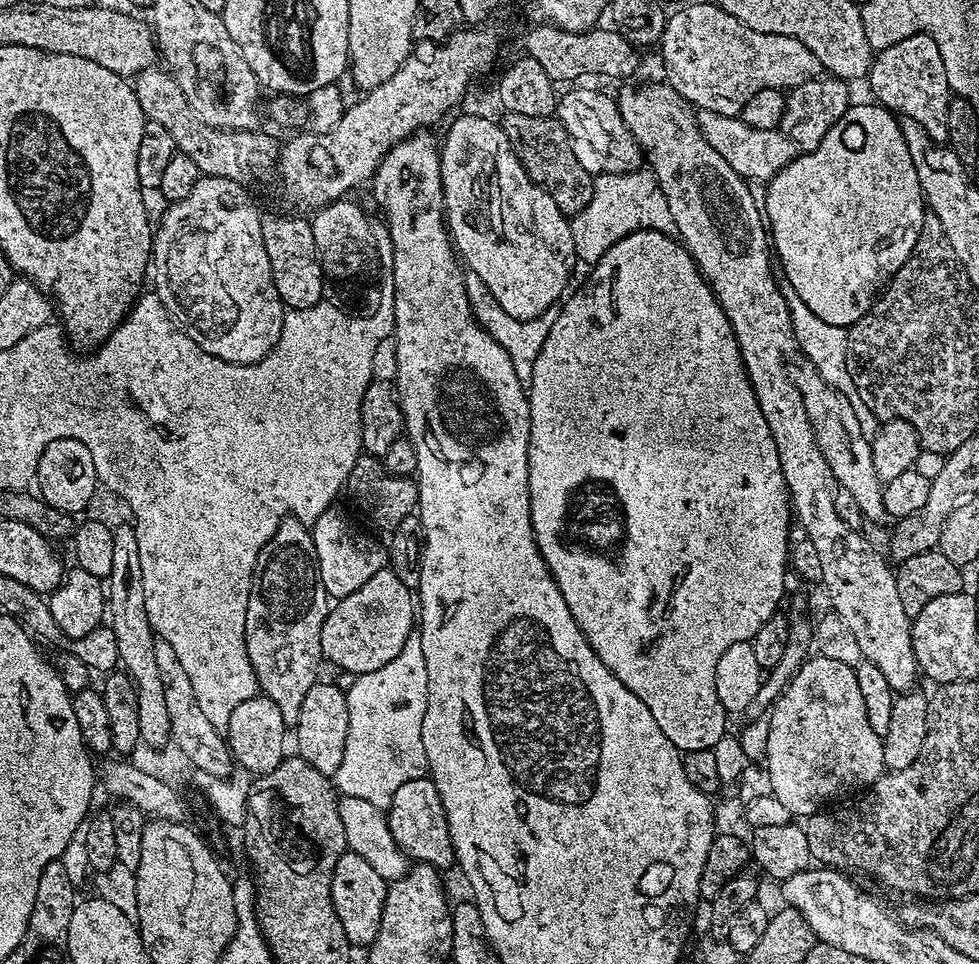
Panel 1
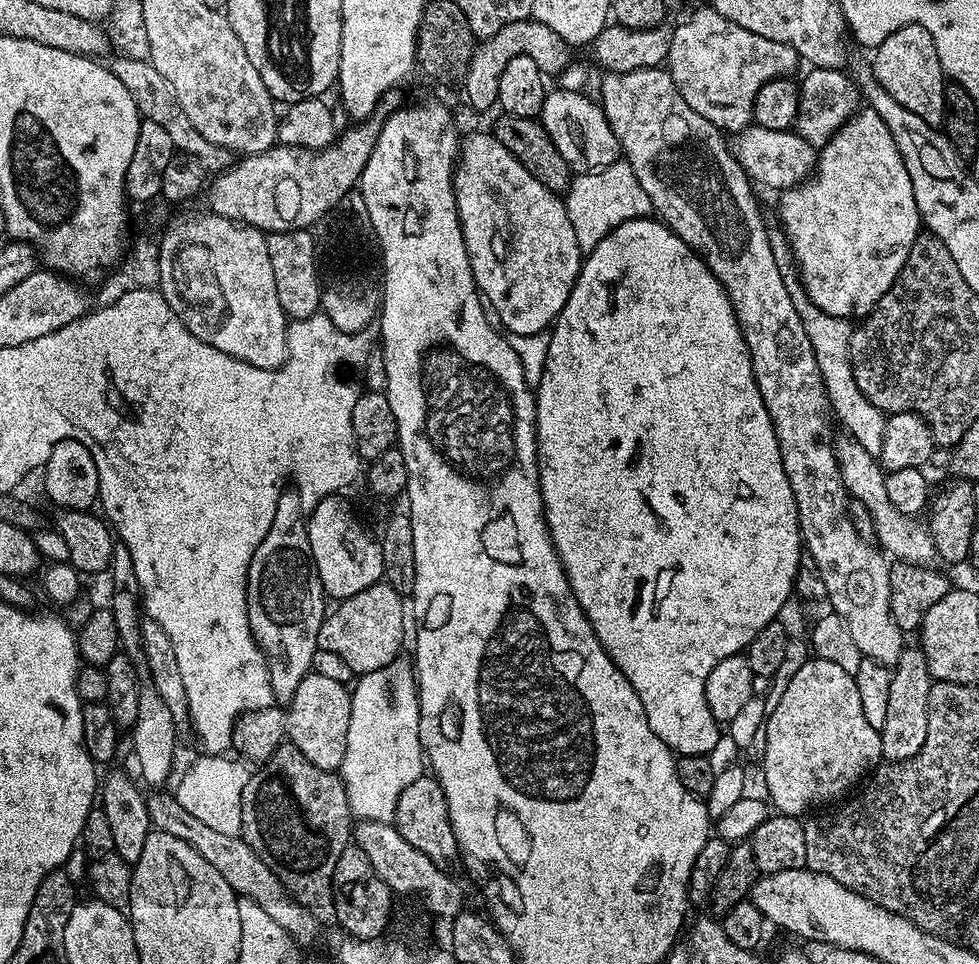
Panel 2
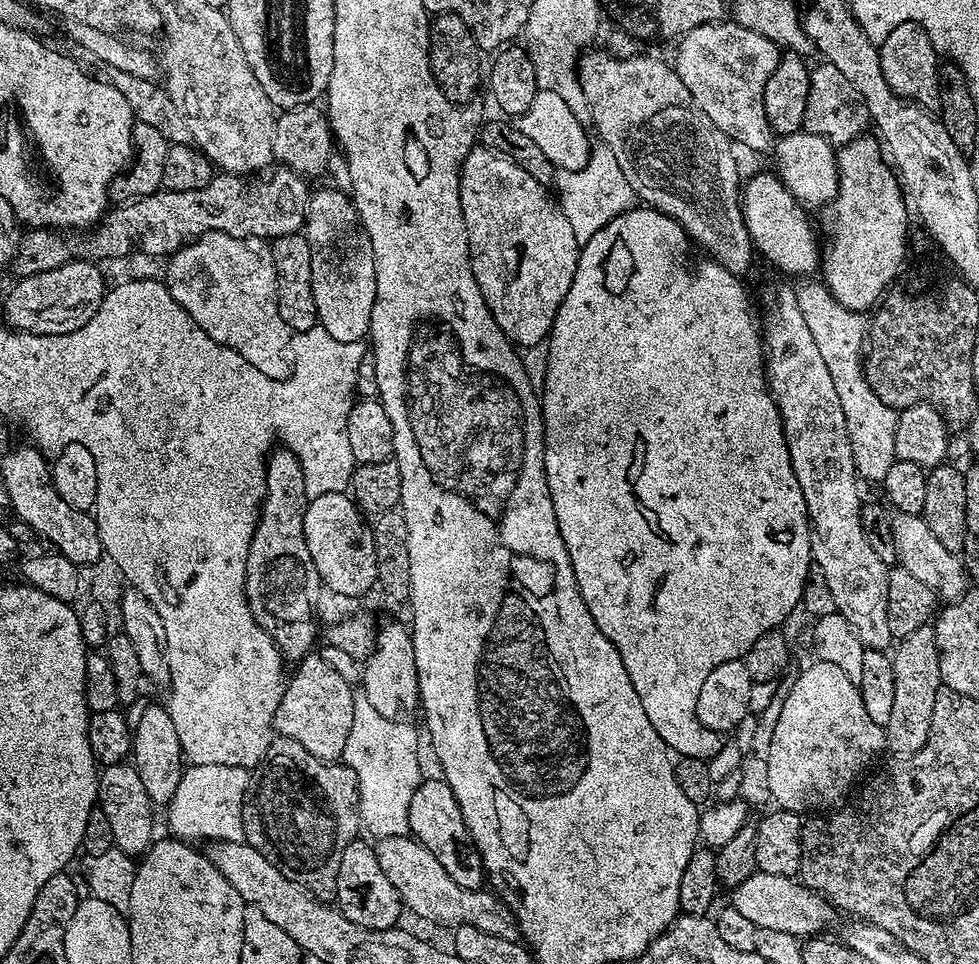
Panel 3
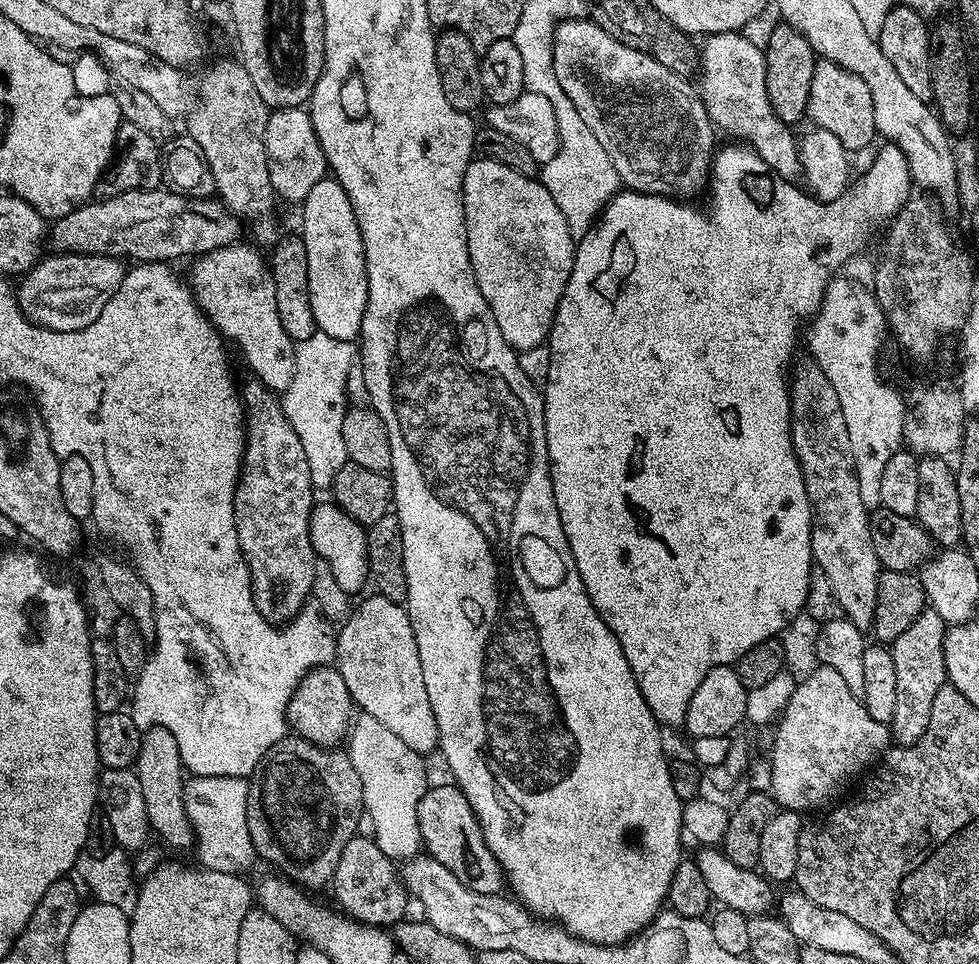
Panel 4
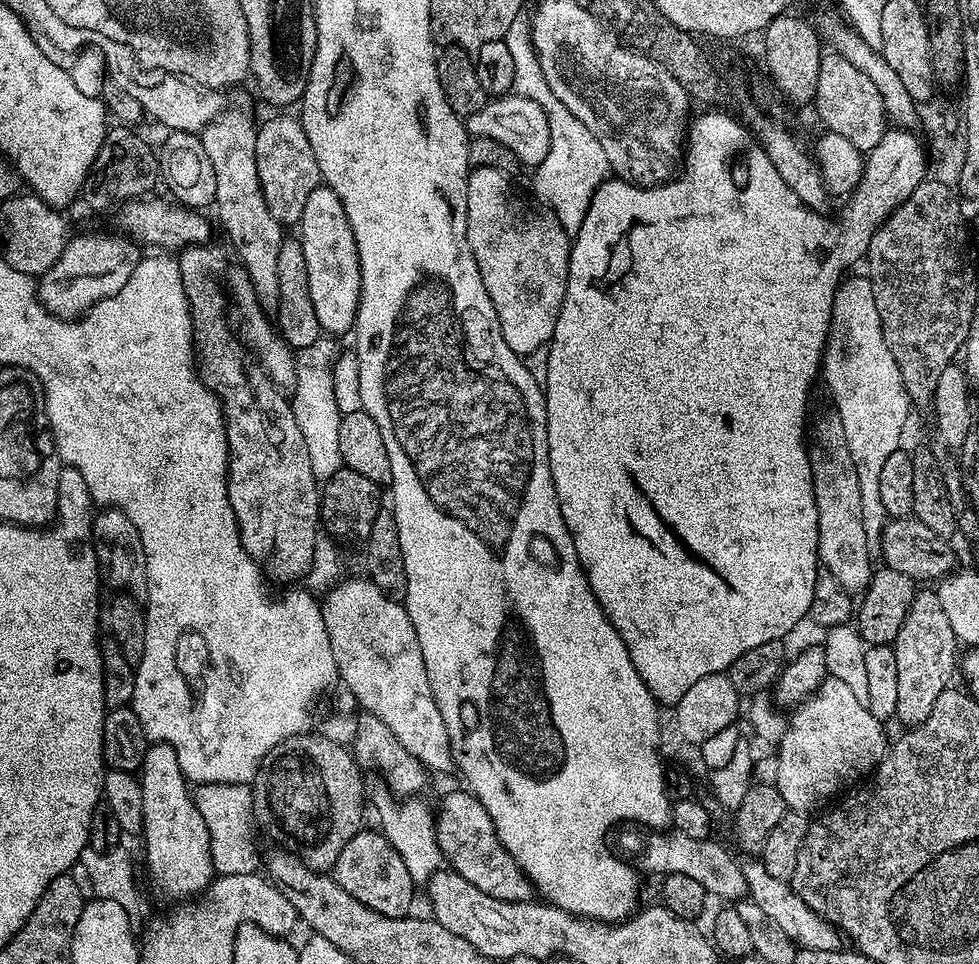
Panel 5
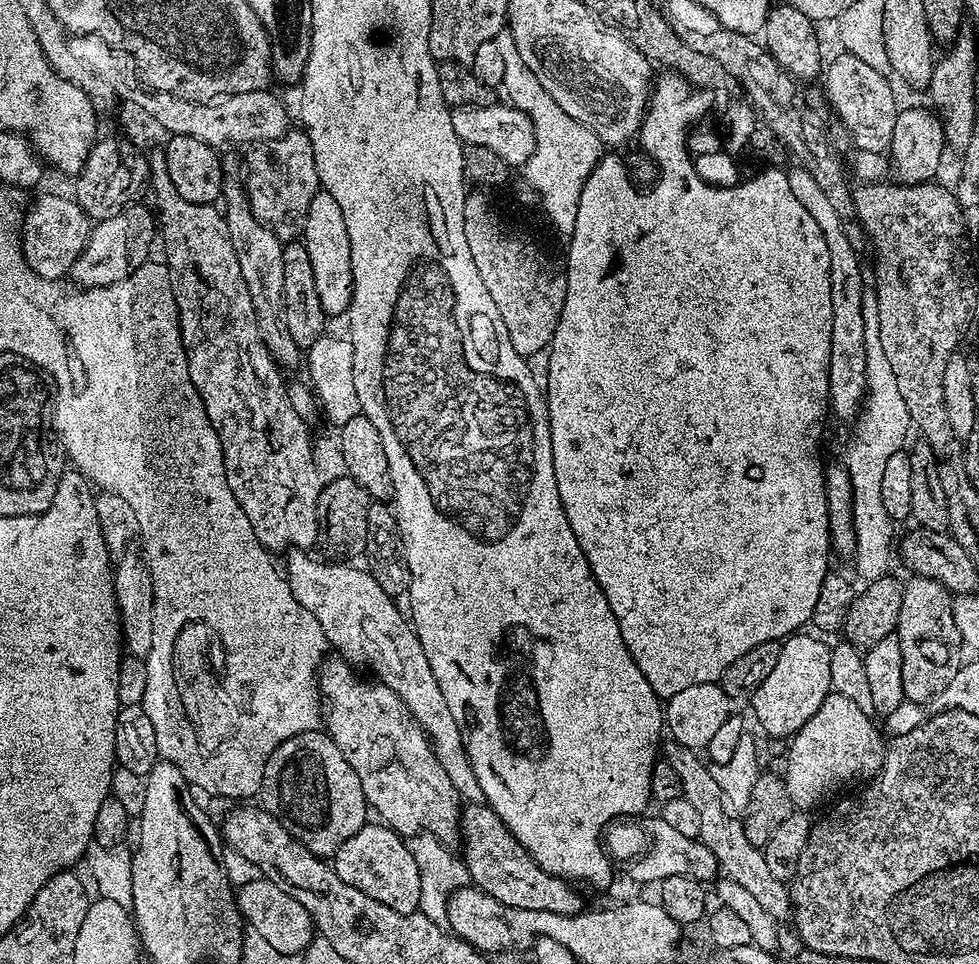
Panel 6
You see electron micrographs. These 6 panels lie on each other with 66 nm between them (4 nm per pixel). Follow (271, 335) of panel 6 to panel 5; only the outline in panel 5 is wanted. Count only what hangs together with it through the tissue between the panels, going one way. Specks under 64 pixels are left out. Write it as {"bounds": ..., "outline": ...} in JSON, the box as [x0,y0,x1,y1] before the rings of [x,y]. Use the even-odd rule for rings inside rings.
{"bounds":[199,107,286,314],"outline":[[[229,107],[227,110],[220,113],[215,120],[211,120],[208,125],[204,128],[204,131],[199,133],[199,138],[202,142],[202,146],[205,147],[206,156],[210,158],[210,163],[214,166],[215,175],[215,185],[217,186],[217,196],[214,203],[214,211],[216,210],[215,219],[218,221],[220,219],[220,224],[224,227],[224,232],[228,235],[228,240],[232,243],[231,251],[237,252],[240,255],[239,263],[242,265],[244,272],[247,273],[250,278],[250,282],[254,286],[254,294],[256,295],[256,300],[259,302],[260,307],[264,309],[265,312],[272,314],[275,313],[276,307],[278,306],[278,250],[282,250],[282,242],[286,239],[285,229],[279,224],[279,222],[274,218],[274,214],[270,214],[270,206],[266,206],[266,198],[264,197],[264,191],[260,185],[260,179],[258,178],[258,162],[256,161],[256,129],[258,127],[257,121],[252,121],[252,116],[248,112],[243,112],[240,108]]]}

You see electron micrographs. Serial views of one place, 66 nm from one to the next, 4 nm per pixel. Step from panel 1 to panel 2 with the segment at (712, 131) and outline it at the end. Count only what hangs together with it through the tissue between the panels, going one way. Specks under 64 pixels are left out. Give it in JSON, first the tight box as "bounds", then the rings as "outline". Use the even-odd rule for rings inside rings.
{"bounds":[731,126,817,190],"outline":[[[749,126],[743,132],[731,137],[732,156],[744,168],[748,179],[757,185],[765,184],[768,188],[783,190],[801,183],[815,169],[817,149],[813,148],[806,138],[802,138],[795,130],[766,130]]]}

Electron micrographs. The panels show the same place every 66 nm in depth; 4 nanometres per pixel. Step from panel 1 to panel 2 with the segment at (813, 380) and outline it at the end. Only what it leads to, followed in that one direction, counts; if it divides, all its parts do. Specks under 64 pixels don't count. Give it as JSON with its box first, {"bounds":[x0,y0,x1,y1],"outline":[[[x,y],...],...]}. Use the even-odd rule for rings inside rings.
{"bounds":[834,434,937,565],"outline":[[[847,434],[837,435],[834,447],[844,488],[853,501],[868,509],[868,513],[872,516],[872,522],[874,522],[875,536],[879,547],[893,561],[902,564],[931,565],[937,559],[932,536],[926,531],[923,523],[919,524],[919,519],[902,514],[902,510],[898,510],[890,502],[890,498],[886,494],[885,473],[882,471],[881,465]]]}

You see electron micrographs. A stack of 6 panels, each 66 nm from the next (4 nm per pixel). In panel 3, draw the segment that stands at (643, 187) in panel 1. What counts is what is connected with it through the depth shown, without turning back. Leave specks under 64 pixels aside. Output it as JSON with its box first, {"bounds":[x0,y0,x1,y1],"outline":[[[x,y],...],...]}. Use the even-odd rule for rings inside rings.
{"bounds":[554,142,638,245],"outline":[[[602,142],[591,149],[584,168],[576,172],[560,170],[555,173],[554,192],[580,245],[590,242],[590,238],[594,238],[594,234],[598,234],[598,230],[605,228],[611,220],[618,218],[618,214],[629,212],[638,200],[630,182],[626,182],[626,174],[622,174],[622,166],[618,166],[618,158],[614,158]]]}

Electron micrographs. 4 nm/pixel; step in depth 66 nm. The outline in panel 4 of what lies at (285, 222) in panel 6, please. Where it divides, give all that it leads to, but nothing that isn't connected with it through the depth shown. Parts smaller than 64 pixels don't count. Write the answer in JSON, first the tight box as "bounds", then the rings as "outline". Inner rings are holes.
{"bounds":[266,107,329,205],"outline":[[[307,107],[277,108],[266,122],[266,158],[273,193],[299,205],[318,181],[329,171],[328,159],[318,142],[311,111]]]}

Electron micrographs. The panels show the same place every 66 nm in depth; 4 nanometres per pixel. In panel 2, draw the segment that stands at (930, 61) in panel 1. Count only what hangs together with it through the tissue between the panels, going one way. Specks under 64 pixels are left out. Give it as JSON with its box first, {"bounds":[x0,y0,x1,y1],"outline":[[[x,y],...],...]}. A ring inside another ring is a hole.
{"bounds":[870,24,946,128],"outline":[[[917,24],[902,26],[902,30],[894,30],[886,42],[874,49],[873,56],[876,57],[870,61],[870,67],[882,90],[886,90],[894,102],[918,114],[922,122],[940,128],[944,123],[946,77],[938,58],[938,50],[934,46],[934,38],[930,38],[930,30]]]}

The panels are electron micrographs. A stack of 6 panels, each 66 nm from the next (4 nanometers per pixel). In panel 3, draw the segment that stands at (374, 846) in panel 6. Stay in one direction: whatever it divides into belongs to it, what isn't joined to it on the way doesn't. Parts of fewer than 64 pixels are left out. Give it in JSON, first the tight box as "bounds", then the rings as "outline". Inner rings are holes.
{"bounds":[334,838,402,930],"outline":[[[357,838],[342,850],[342,862],[338,866],[338,882],[334,897],[335,907],[354,926],[362,926],[366,930],[386,930],[395,928],[401,923],[402,905],[398,890],[390,883],[390,878],[382,874],[382,866],[378,866],[376,849],[367,839]]]}

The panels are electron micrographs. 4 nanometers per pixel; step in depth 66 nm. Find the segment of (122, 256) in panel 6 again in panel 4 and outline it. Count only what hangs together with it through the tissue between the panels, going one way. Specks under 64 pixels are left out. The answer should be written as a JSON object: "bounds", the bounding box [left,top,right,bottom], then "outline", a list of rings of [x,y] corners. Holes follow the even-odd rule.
{"bounds":[18,254,125,332],"outline":[[[52,254],[25,272],[18,284],[18,299],[24,315],[38,325],[55,332],[82,330],[102,314],[102,306],[114,298],[122,286],[125,265],[114,256],[94,254]]]}

